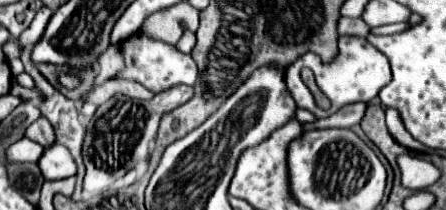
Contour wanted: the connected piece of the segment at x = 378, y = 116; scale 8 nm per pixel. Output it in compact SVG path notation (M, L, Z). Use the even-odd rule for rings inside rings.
M369 105L367 107L367 113L361 121L361 129L365 131L365 135L379 147L379 151L387 157L387 161L391 163L391 167L397 167L393 163L393 159L401 153L407 153L405 147L401 147L387 131L387 125L385 125L385 109L379 107L379 105ZM393 149L397 149L397 153L393 153Z

